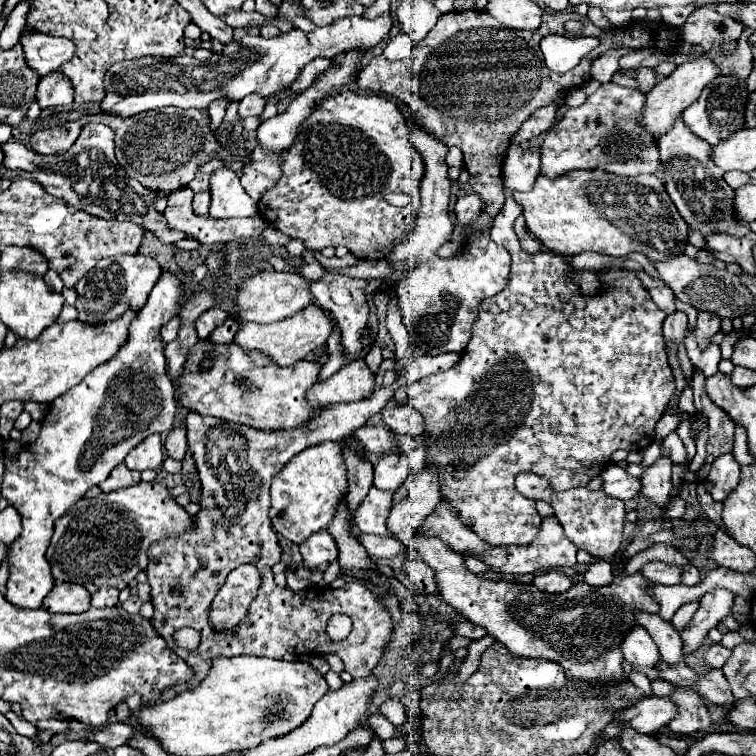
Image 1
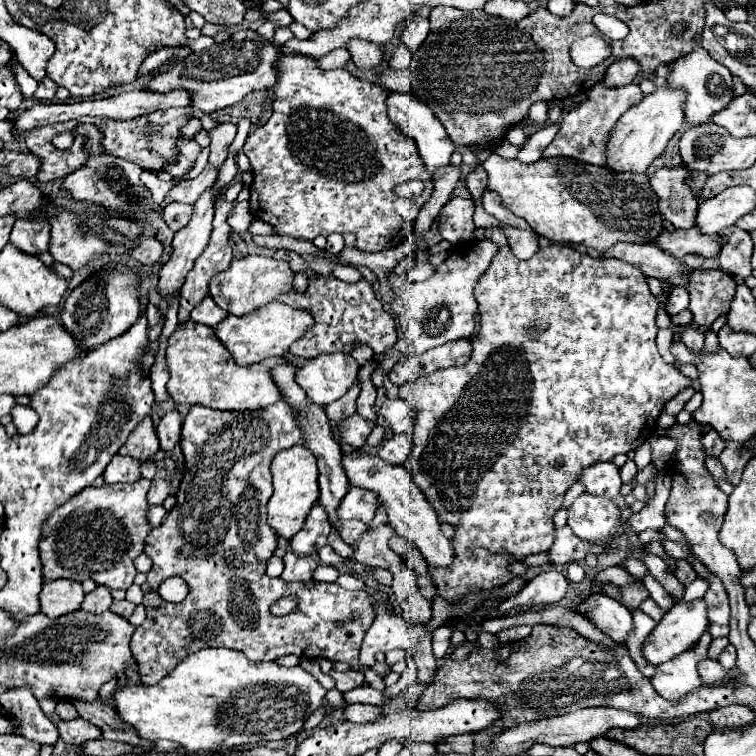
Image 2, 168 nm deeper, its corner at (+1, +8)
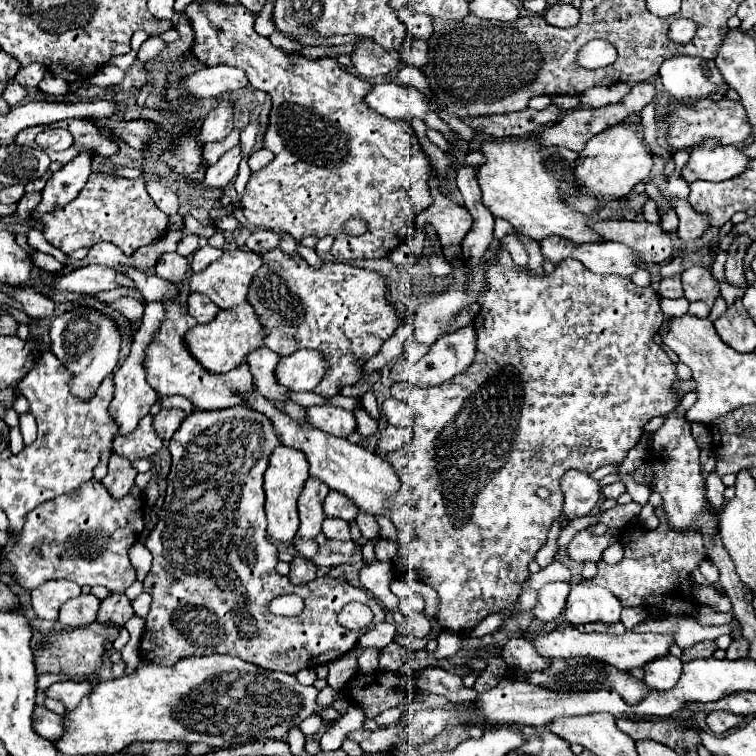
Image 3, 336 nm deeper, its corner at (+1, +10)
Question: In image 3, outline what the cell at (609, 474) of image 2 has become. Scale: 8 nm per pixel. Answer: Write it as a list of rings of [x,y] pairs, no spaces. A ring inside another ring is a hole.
[[[567,470],[561,478],[563,490],[563,516],[567,520],[587,516],[601,498],[601,486],[589,474],[579,470]]]

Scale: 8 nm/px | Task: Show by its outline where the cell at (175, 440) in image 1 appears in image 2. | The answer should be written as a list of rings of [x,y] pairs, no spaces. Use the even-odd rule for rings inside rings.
[[[173,410],[161,418],[161,422],[157,426],[157,436],[161,440],[163,450],[173,450],[173,446],[179,444],[181,426],[183,426],[183,416],[177,410]]]

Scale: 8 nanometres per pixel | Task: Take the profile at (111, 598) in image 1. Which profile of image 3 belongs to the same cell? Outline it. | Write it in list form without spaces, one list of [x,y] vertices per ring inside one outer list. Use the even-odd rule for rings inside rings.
[[[81,594],[75,600],[69,600],[61,606],[59,610],[59,622],[63,628],[79,628],[95,622],[97,610],[99,610],[101,600],[95,598],[93,594]]]

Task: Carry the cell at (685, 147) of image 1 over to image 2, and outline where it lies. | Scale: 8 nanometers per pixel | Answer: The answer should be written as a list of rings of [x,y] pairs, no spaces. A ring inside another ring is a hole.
[[[685,168],[687,170],[687,178],[685,178],[685,186],[693,192],[693,196],[695,196],[695,200],[699,202],[699,204],[703,204],[705,202],[705,198],[701,198],[701,190],[703,190],[703,184],[707,182],[707,174],[705,172],[691,172],[691,168]]]

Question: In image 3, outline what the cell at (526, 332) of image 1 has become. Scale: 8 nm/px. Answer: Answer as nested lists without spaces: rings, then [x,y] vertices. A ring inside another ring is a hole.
[[[497,250],[493,258],[497,258],[497,264],[489,264],[487,290],[481,292],[477,298],[477,302],[481,304],[481,312],[473,322],[477,332],[477,352],[473,364],[463,374],[433,388],[419,390],[419,388],[403,388],[403,384],[393,384],[391,396],[407,402],[415,410],[415,426],[409,446],[395,450],[395,454],[383,456],[387,458],[387,462],[391,462],[391,466],[401,478],[401,490],[397,494],[391,494],[391,498],[387,498],[387,506],[391,506],[389,520],[399,530],[399,552],[391,560],[393,576],[397,580],[415,580],[435,588],[439,594],[439,610],[435,622],[443,630],[455,632],[459,636],[473,630],[489,614],[497,614],[505,610],[515,612],[513,606],[519,602],[519,596],[523,592],[517,590],[517,586],[529,580],[527,566],[535,558],[537,550],[547,542],[547,532],[551,524],[561,516],[561,508],[563,508],[563,492],[559,488],[561,476],[571,468],[591,474],[601,466],[621,464],[627,452],[639,442],[643,434],[643,424],[655,416],[665,416],[679,402],[679,394],[671,390],[671,386],[677,382],[675,364],[669,360],[663,348],[653,342],[653,334],[659,332],[665,316],[659,306],[659,296],[651,286],[639,288],[629,278],[591,274],[577,260],[563,260],[559,266],[555,266],[553,274],[531,276],[517,268],[517,264],[511,260],[507,250]],[[541,486],[545,486],[551,492],[547,500],[541,500],[537,496],[537,488]]]

